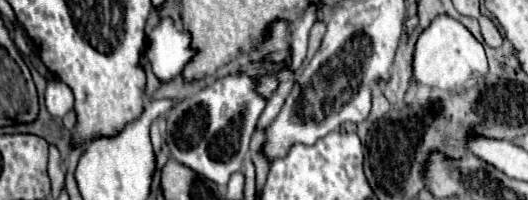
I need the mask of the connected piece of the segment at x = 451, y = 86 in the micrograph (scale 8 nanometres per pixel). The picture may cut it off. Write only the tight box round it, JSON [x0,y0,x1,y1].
[412,16,488,92]

